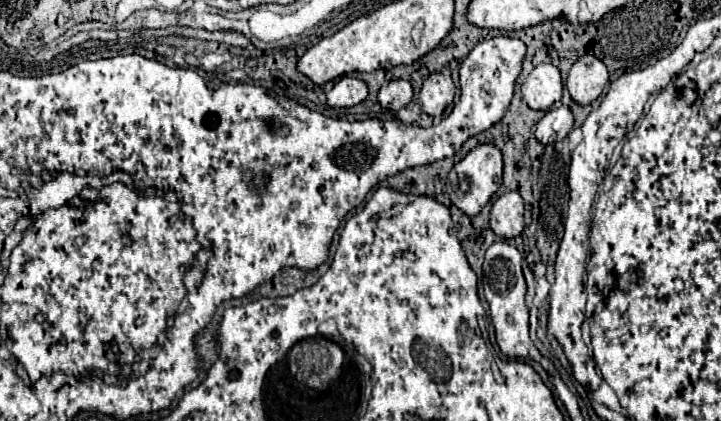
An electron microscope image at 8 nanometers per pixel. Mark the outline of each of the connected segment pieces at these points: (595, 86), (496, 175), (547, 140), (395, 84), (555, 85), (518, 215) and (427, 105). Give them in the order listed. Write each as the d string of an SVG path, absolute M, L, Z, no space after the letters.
M582 56L572 68L566 80L570 96L576 104L588 106L592 104L608 84L606 66L594 56Z
M482 144L482 146L476 146L472 152L468 152L466 158L454 164L446 180L446 192L452 204L456 204L466 216L476 216L496 194L500 184L502 184L502 154L496 146Z
M560 106L550 110L538 124L536 124L536 140L540 144L552 144L552 142L560 142L568 136L568 132L572 130L574 118L568 106Z
M390 80L378 92L378 102L382 108L398 112L412 100L412 84L408 80Z
M540 64L522 84L522 96L532 110L548 110L562 98L560 70L552 64Z
M518 192L502 194L490 212L490 228L500 238L516 238L524 230L524 200Z
M448 72L430 74L424 80L424 86L420 90L420 106L435 122L442 120L443 112L452 104L452 100L454 100L454 82Z

